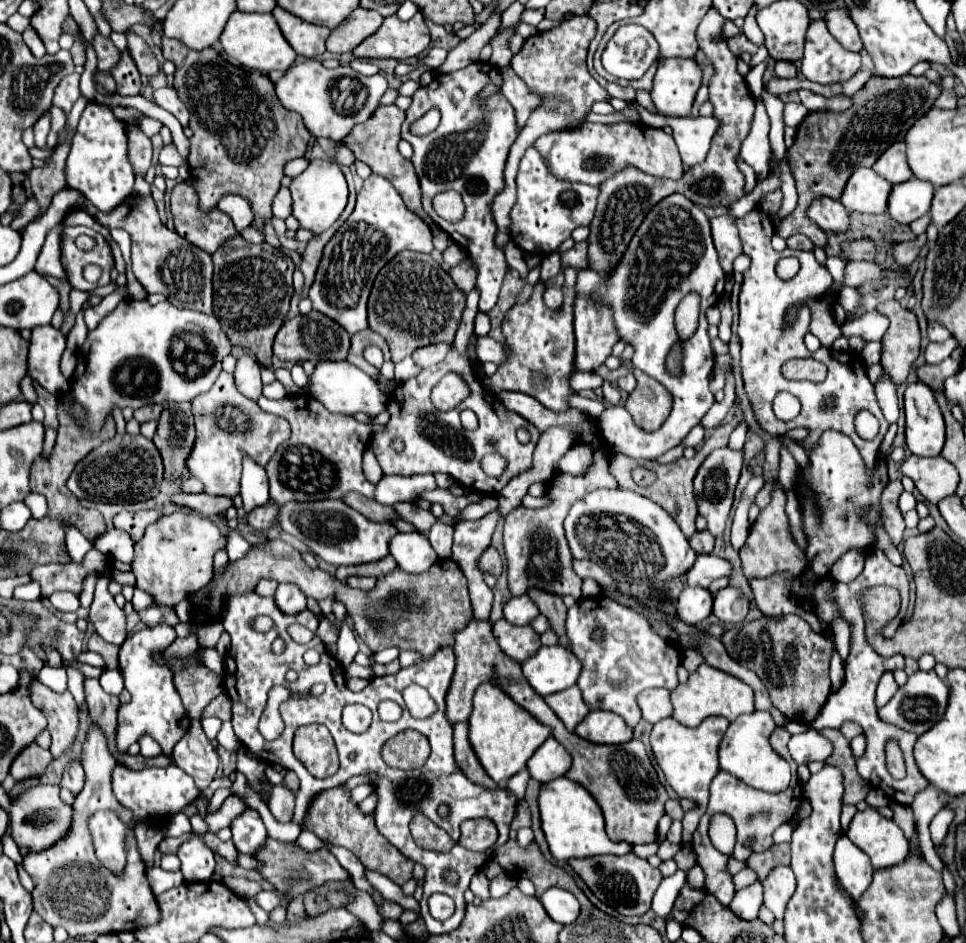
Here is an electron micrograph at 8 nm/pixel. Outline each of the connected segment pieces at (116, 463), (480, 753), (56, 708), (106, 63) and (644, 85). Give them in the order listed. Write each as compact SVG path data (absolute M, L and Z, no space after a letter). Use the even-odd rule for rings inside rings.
M115 435L99 449L81 459L67 479L69 491L77 499L93 503L137 503L159 495L163 481L163 459L153 441L143 435Z
M483 683L473 697L473 711L469 717L469 743L487 771L487 775L495 781L507 781L515 773L519 773L527 759L537 751L539 745L549 737L549 727L537 723L527 711L523 711L513 699L509 699L499 687L491 683Z
M33 679L27 685L27 691L31 703L35 703L35 707L47 719L47 729L53 737L51 753L53 757L59 757L77 733L77 703L69 691L55 693L39 679Z
M97 35L91 43L93 43L93 47L95 47L95 51L97 51L97 59L99 59L97 69L109 73L109 69L119 61L119 51L115 49L115 45L111 43L109 37Z
M654 63L641 79L637 79L637 81L624 81L622 79L618 79L617 83L621 86L631 86L633 89L645 89L645 91L649 91L653 86L653 79L655 73L657 71L657 63Z

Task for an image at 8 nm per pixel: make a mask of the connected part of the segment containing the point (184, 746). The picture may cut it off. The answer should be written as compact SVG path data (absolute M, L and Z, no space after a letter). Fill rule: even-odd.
M191 721L189 731L173 747L173 761L177 767L193 777L195 785L201 791L209 787L209 783L215 779L219 757L211 741L203 733L201 721Z

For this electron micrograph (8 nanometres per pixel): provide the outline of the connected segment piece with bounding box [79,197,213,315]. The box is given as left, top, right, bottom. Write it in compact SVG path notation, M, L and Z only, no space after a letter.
M129 197L127 203L123 203L123 207L119 207L119 211L115 211L115 215L99 215L99 211L95 211L95 207L91 207L91 203L87 203L85 199L81 199L79 205L87 213L95 215L95 219L99 219L99 223L103 223L103 227L107 227L107 229L121 227L131 235L133 271L135 271L135 277L139 279L139 283L143 283L143 287L149 293L165 295L169 303L175 303L175 307L195 309L195 311L207 313L207 315L213 311L211 255L197 249L195 245L191 245L189 241L179 237L175 231L169 231L161 223L151 197L147 197L147 199Z

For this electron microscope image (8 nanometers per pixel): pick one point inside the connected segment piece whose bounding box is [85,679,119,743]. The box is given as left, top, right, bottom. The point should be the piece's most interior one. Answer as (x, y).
(102, 708)

